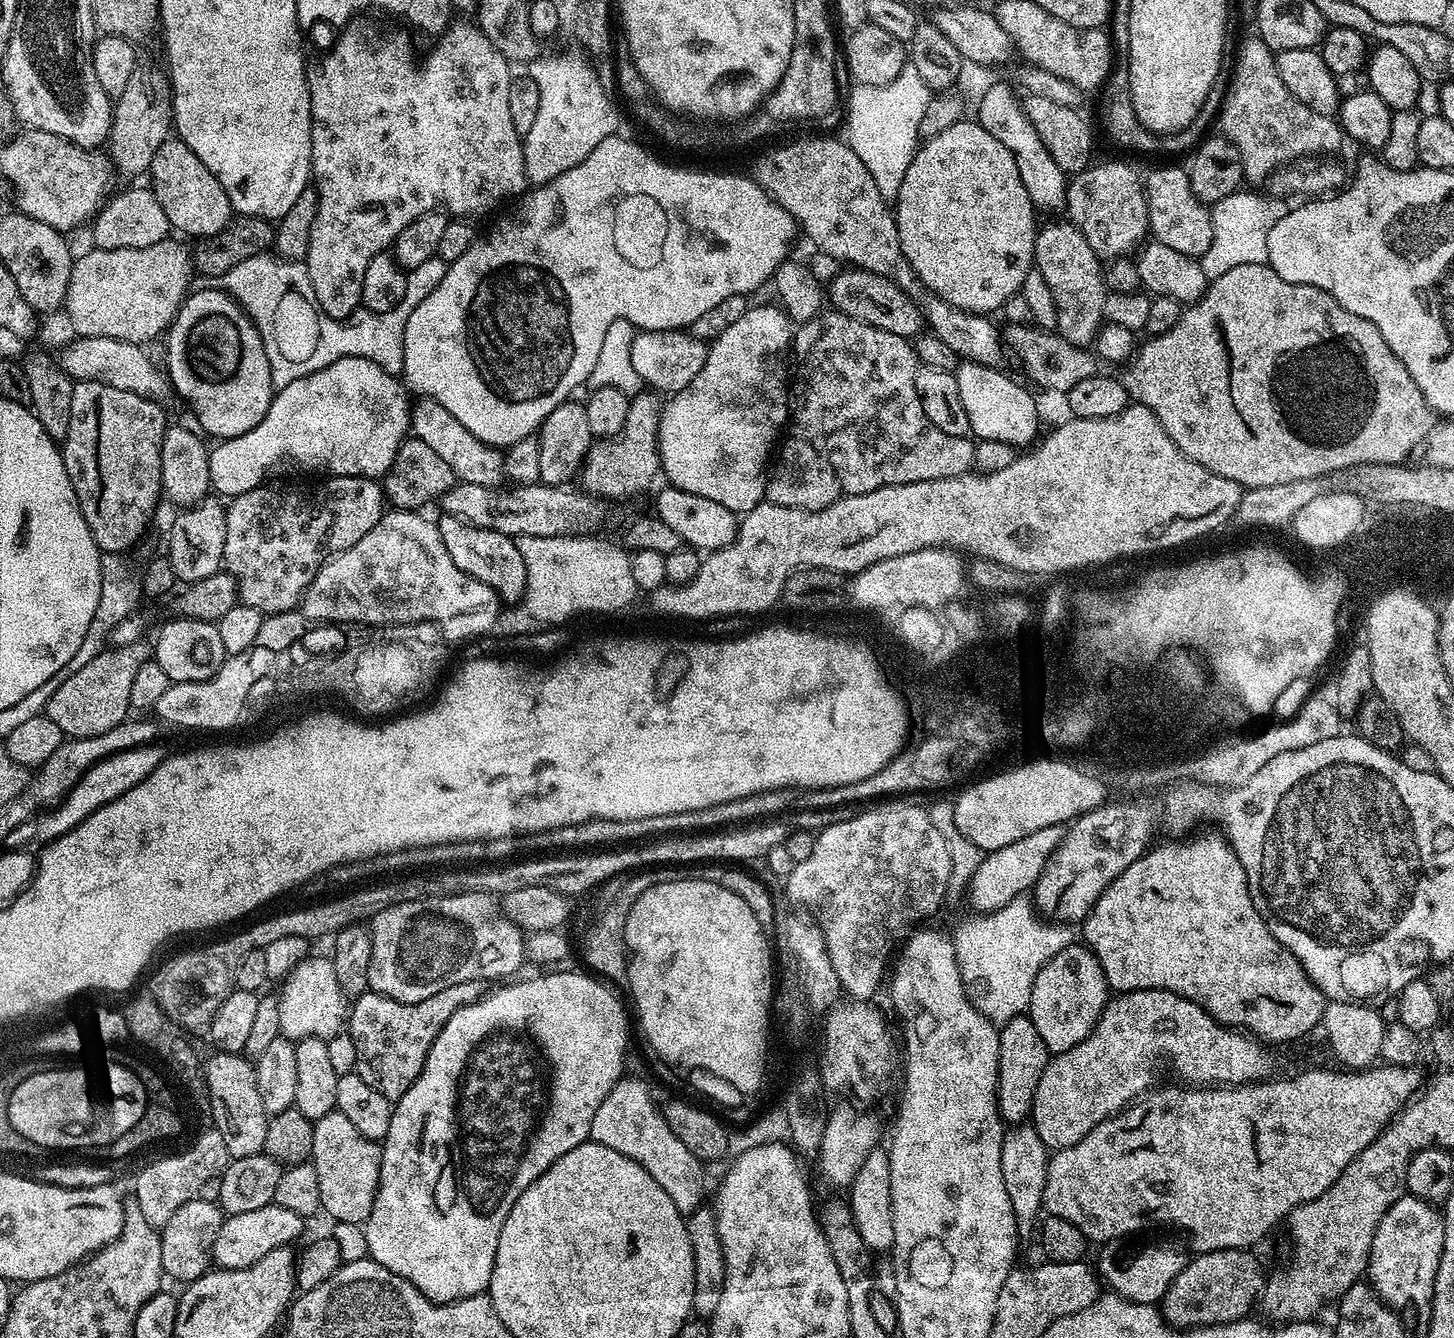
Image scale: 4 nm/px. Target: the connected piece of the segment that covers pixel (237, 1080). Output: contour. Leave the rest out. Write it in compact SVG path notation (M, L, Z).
M217 1051L215 1055L216 1057L212 1056L208 1061L211 1067L208 1088L212 1092L222 1090L221 1106L218 1108L216 1117L228 1126L226 1132L228 1155L232 1160L259 1156L264 1151L270 1113L262 1106L262 1094L258 1094L258 1078L253 1061L238 1052Z

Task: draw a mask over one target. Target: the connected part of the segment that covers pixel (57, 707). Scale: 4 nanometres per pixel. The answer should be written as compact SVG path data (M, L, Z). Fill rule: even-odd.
M138 639L133 644L108 646L73 675L53 695L45 706L43 715L55 722L68 738L90 738L114 730L114 726L129 719L132 703L130 702L130 682L134 674L153 655L151 643L144 644Z

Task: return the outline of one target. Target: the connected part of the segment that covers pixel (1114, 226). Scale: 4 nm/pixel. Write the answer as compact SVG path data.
M1096 162L1085 172L1075 173L1068 180L1067 212L1067 219L1076 225L1076 229L1101 258L1127 257L1131 248L1136 250L1141 247L1145 239L1143 236L1147 237L1150 232L1142 176L1128 164Z

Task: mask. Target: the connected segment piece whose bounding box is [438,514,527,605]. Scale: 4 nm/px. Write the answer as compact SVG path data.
M444 514L441 517L438 527L442 542L446 542L446 550L450 550L450 558L454 558L454 566L478 578L478 582L486 582L486 586L493 588L505 605L519 605L524 599L524 591L527 590L527 576L526 565L518 552L515 539L494 530L467 524L457 516Z

